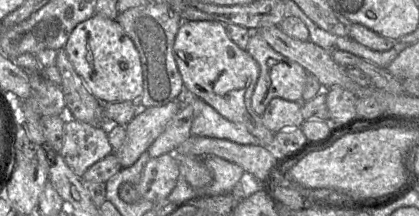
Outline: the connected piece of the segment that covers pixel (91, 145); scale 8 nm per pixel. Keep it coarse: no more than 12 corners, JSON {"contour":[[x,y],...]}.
{"contour":[[65,116],[60,154],[82,177],[113,152],[105,127]]}

